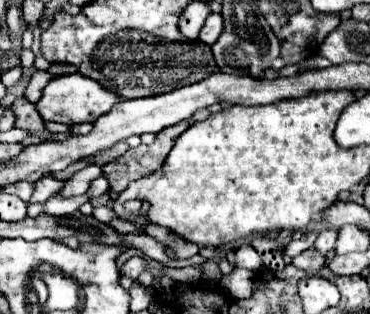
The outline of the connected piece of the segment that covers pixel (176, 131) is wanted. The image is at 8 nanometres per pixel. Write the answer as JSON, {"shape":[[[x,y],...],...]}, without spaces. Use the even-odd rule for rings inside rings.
{"shape":[[[183,120],[183,122],[179,122],[175,126],[169,126],[169,128],[163,128],[163,132],[157,134],[157,138],[151,146],[141,144],[133,150],[127,150],[117,160],[105,164],[101,170],[111,184],[111,192],[121,194],[127,188],[129,182],[139,180],[143,176],[149,176],[151,172],[161,168],[169,150],[173,148],[175,140],[187,128],[189,128],[189,120]]]}

